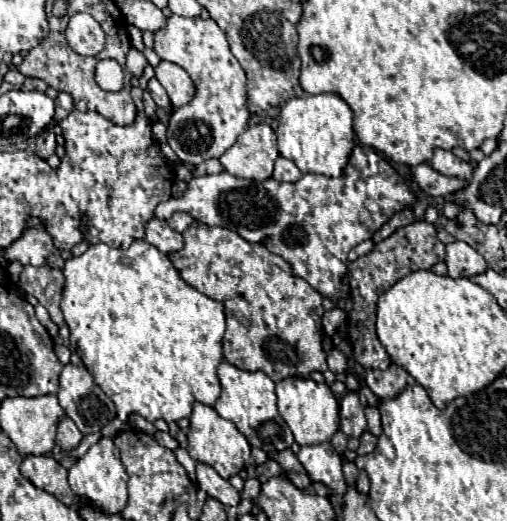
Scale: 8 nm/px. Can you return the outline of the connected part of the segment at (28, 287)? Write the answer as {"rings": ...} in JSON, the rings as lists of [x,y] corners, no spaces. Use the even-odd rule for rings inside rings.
{"rings":[[[26,265],[20,275],[18,287],[24,293],[34,295],[40,301],[40,305],[44,305],[48,309],[54,323],[58,323],[60,327],[64,325],[64,317],[60,311],[64,275],[60,269],[52,269],[48,265],[42,265],[42,267]]]}

